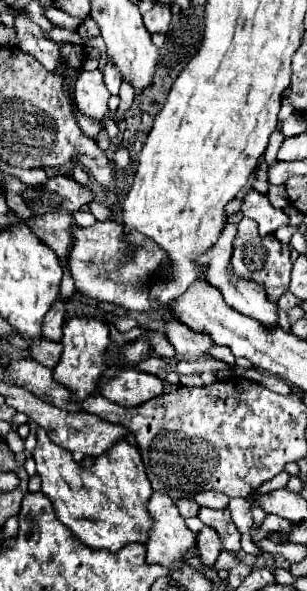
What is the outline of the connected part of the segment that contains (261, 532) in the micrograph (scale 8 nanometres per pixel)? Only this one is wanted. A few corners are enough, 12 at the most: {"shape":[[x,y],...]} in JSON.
{"shape":[[267,516],[259,530],[251,530],[253,542],[275,530],[289,530],[285,518]]}

